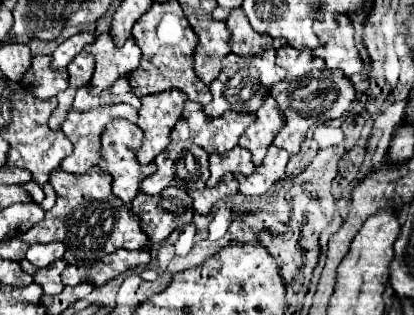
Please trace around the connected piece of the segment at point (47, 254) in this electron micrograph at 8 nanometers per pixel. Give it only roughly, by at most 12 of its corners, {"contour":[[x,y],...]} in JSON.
{"contour":[[32,245],[26,259],[36,267],[46,267],[64,255],[64,245]]}

